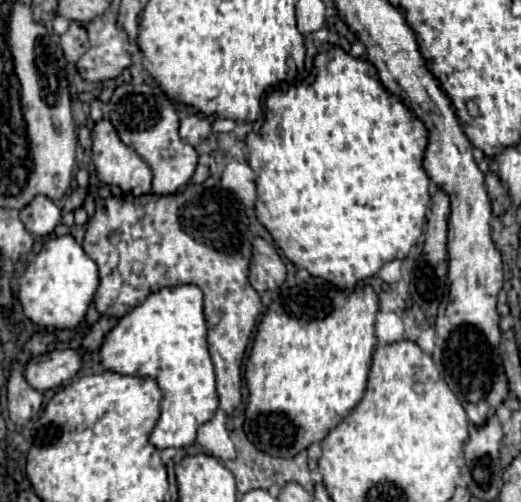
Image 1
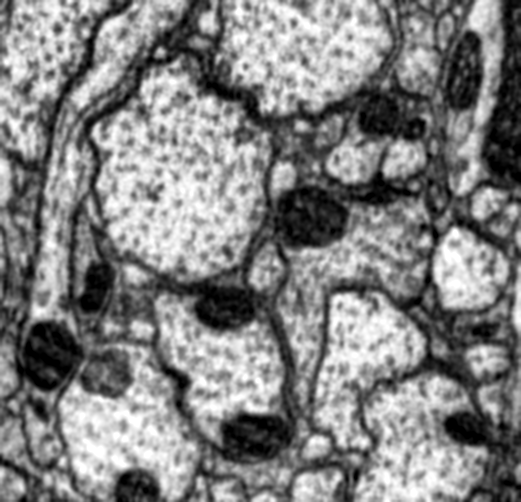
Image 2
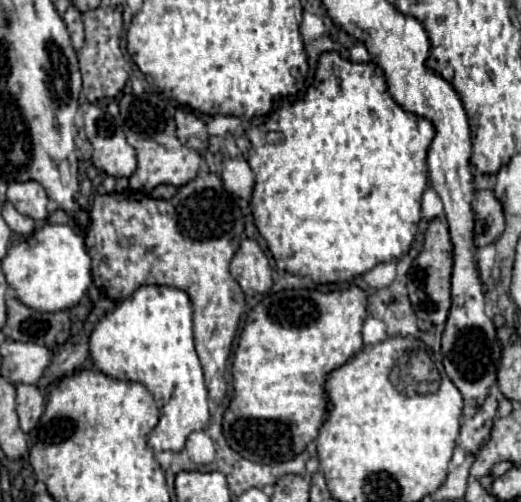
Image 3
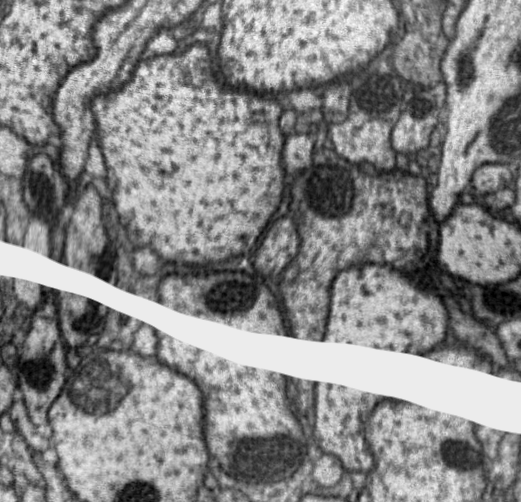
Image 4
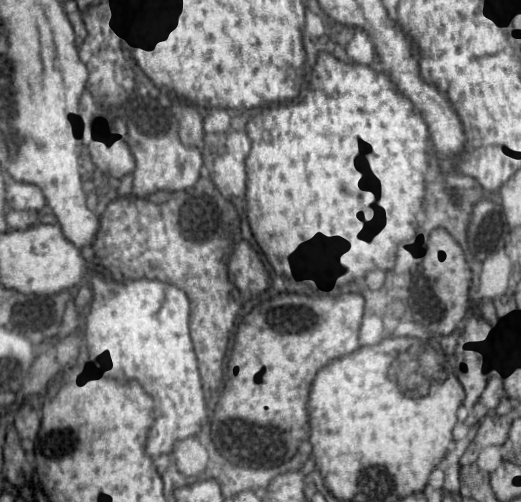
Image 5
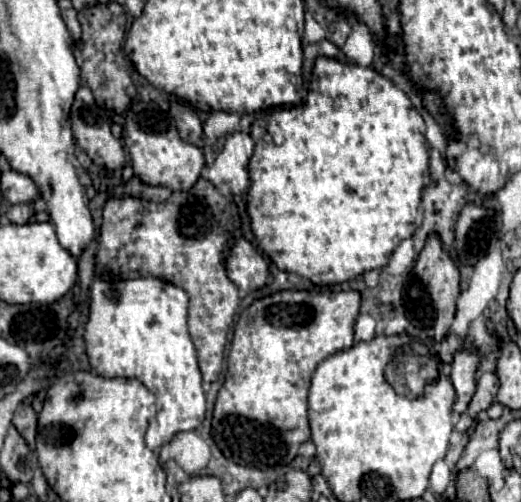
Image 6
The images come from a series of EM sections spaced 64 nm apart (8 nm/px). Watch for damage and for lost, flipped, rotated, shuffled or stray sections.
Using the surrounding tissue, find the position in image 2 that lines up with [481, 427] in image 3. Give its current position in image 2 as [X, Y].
[39, 427]

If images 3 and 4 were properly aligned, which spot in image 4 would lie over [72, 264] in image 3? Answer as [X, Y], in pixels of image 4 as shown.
[453, 243]

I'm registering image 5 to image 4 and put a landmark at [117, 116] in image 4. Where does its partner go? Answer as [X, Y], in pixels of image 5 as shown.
[404, 139]

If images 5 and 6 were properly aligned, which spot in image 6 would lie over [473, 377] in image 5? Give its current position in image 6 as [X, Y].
[467, 381]

